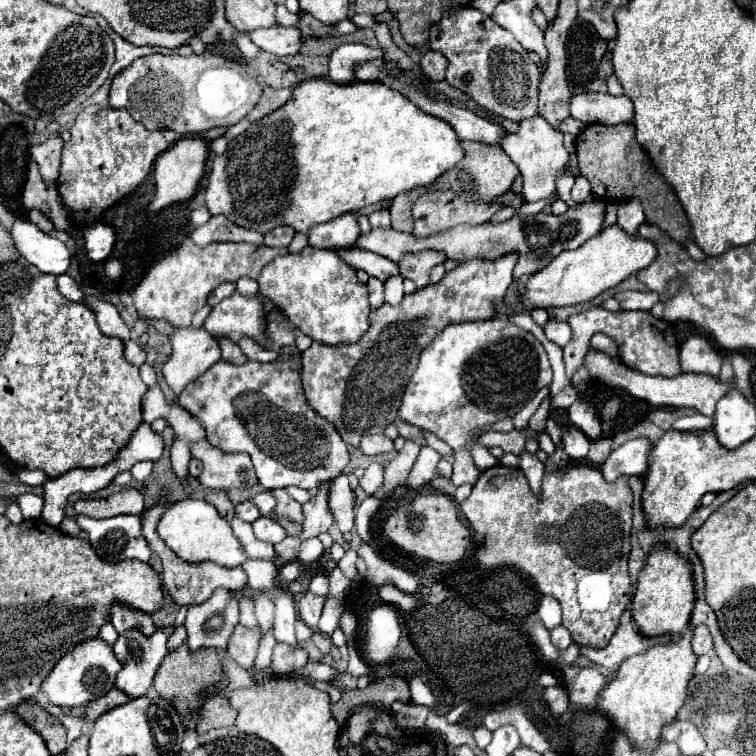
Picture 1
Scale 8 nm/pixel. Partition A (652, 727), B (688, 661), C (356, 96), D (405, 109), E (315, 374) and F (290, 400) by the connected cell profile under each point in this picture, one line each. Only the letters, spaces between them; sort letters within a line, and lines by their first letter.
A B
C D
E
F

